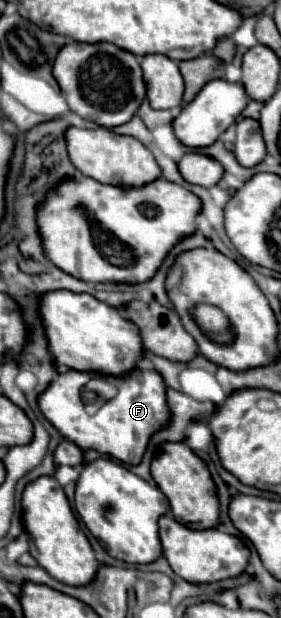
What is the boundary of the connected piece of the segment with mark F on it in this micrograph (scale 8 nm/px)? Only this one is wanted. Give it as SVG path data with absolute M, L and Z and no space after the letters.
M75 370L59 374L51 382L51 386L39 396L41 412L67 440L75 442L79 448L93 448L129 466L139 464L149 446L151 434L155 434L155 430L163 430L163 426L167 426L171 418L171 412L167 410L167 386L161 374L155 370L133 370L127 376L113 378L113 386L117 388L115 398L107 400L93 416L85 412L79 396L81 386L87 384L89 378L89 374Z

